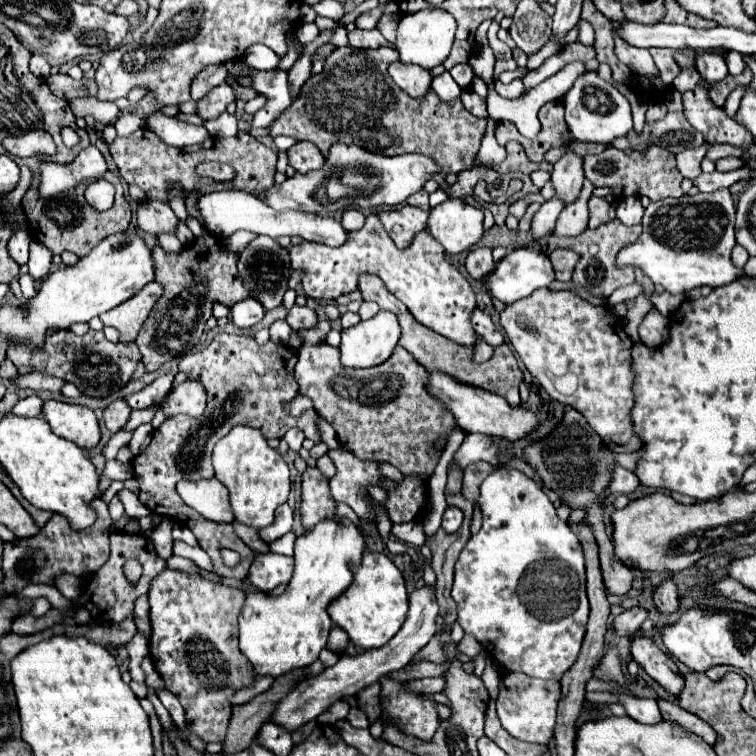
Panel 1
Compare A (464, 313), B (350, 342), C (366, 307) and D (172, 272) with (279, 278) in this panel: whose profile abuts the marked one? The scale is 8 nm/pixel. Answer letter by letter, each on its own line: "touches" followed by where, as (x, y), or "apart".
A: touches (289, 260)
B: apart
C: apart
D: touches (241, 276)

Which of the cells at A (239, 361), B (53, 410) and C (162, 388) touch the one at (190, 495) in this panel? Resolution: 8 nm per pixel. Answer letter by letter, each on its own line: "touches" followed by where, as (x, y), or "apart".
A: touches (192, 507)
B: apart
C: apart

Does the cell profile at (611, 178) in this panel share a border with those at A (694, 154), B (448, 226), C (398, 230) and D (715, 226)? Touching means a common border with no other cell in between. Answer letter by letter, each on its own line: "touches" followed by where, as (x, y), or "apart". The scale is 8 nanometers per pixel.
A: touches (677, 167)
B: apart
C: apart
D: touches (667, 197)

